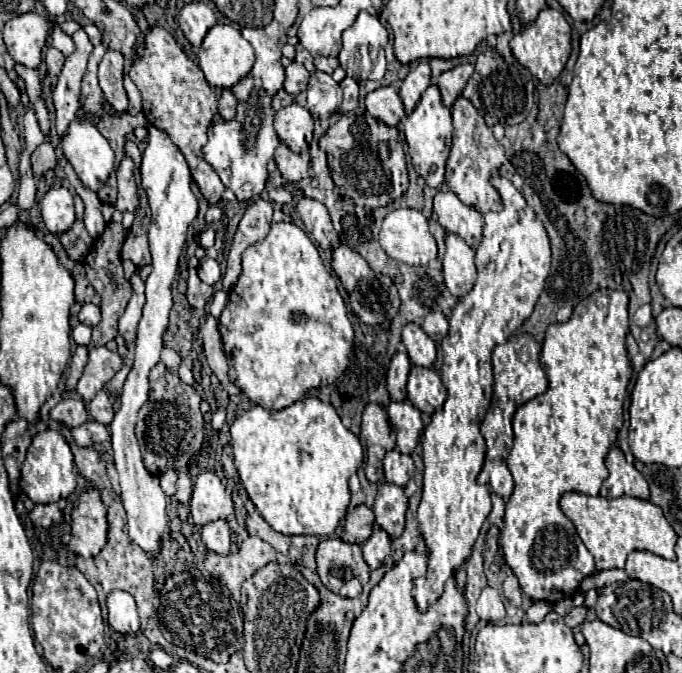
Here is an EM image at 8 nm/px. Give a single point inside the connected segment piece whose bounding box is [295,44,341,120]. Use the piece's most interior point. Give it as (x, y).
(323, 94)

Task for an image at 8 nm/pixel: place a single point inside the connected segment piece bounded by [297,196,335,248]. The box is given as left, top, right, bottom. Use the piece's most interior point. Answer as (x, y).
(315, 217)

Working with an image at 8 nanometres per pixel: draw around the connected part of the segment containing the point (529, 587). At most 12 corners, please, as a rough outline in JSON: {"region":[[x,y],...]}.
{"region":[[627,292],[551,324],[513,416],[499,546],[555,604],[597,574],[561,512],[597,496],[633,374]]}

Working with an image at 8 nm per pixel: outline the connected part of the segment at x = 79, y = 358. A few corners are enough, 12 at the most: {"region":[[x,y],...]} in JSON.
{"region":[[77,346],[67,368],[67,390],[73,390],[87,362],[87,348]]}

